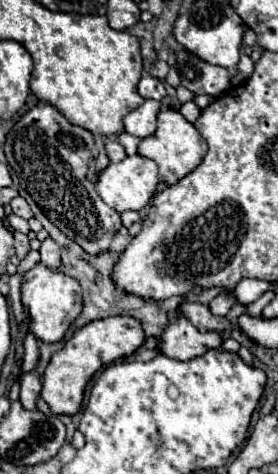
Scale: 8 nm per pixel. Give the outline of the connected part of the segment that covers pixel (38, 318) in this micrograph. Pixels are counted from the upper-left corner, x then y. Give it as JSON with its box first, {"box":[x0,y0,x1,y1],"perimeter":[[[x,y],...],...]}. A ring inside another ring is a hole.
{"box":[22,263,82,343],"perimeter":[[[38,263],[30,271],[24,273],[22,281],[22,305],[28,311],[28,327],[36,339],[44,343],[60,341],[76,317],[82,313],[82,289],[76,279],[70,279],[62,271],[48,269],[44,263]]]}

